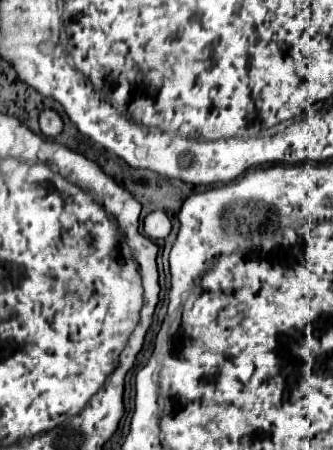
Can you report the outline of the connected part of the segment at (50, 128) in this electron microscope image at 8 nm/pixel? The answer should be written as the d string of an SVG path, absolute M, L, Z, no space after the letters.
M45 109L41 115L39 115L39 127L43 131L43 135L47 137L55 137L63 131L63 121L61 117L57 115L57 111L53 109Z

